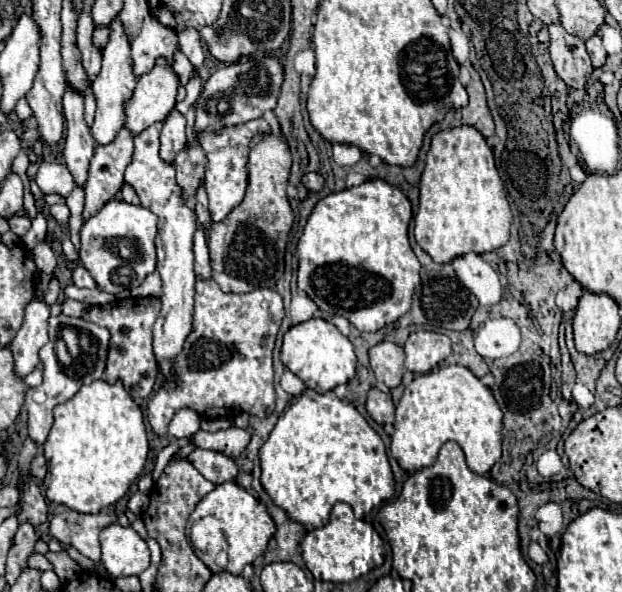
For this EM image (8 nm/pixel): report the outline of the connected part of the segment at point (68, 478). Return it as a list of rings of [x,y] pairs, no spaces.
[[[94,380],[92,384],[82,386],[68,402],[54,408],[54,424],[44,444],[44,456],[48,460],[48,476],[44,478],[46,498],[70,506],[82,514],[96,514],[120,500],[144,470],[148,456],[144,414],[132,396],[124,390],[120,380],[114,384],[106,380]]]

